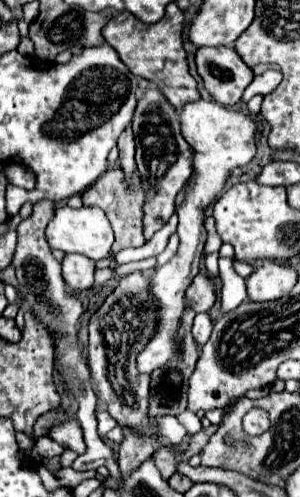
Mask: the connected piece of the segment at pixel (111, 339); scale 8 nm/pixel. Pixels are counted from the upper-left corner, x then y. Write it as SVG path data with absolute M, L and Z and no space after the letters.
M131 273L123 277L117 289L105 299L101 309L89 321L89 345L87 361L99 399L107 405L109 415L123 427L135 431L139 437L151 437L151 443L159 445L159 433L155 419L149 417L149 377L137 373L137 353L151 339L155 329L155 303L149 297L149 279L143 273Z

